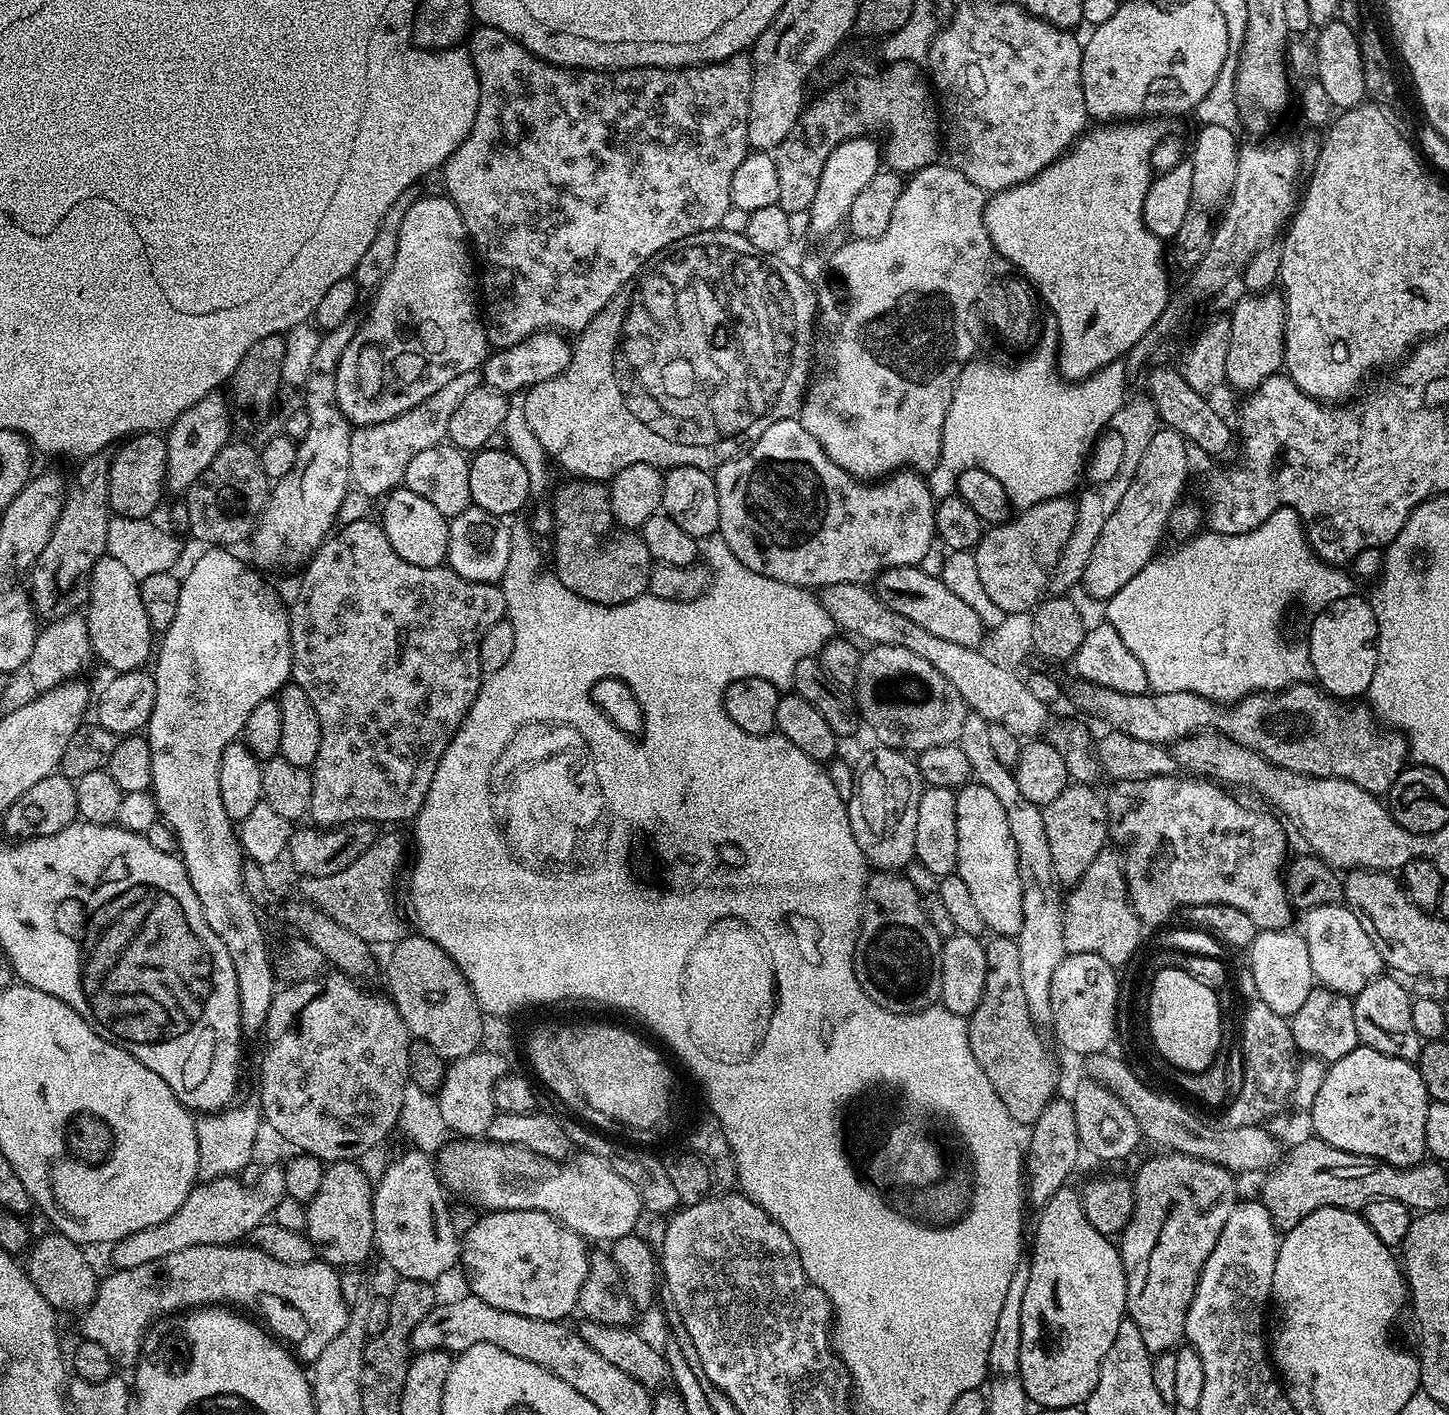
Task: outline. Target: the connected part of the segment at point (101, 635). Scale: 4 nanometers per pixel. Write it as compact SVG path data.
M107 554L100 561L88 579L88 603L86 619L92 650L97 661L101 660L113 673L138 671L154 656L154 633L142 606L140 581L118 562L118 558Z

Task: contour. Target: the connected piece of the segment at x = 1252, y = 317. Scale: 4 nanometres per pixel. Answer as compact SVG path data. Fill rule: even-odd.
M1279 291L1244 294L1230 311L1230 354L1226 354L1225 381L1243 394L1251 394L1266 378L1284 368L1284 297Z

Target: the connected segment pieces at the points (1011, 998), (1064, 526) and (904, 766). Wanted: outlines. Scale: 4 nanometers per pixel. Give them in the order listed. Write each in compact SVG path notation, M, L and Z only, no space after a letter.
M993 935L991 939L992 941L987 941L986 944L986 986L982 990L982 1002L978 1002L972 1015L967 1017L970 1050L974 1050L974 1058L978 1058L978 1066L982 1066L982 1074L990 1078L994 1094L1002 1098L1006 1114L1010 1114L1010 1118L1018 1126L1030 1126L1057 1095L1056 1083L1059 1082L1060 1076L1056 1073L1056 1060L1052 1057L1051 1050L1044 1045L1044 1040L1040 1037L1041 1029L1030 1018L1030 1006L1026 1006L1015 939L998 935Z
M1068 496L1050 498L985 531L980 545L974 550L979 581L987 597L999 609L1008 614L1028 614L1040 603L1048 587L1048 579L1062 554L1062 546L1066 546L1066 538L1070 538L1076 525L1076 503Z
M883 746L875 747L861 758L860 768L858 764L855 769L854 794L846 802L850 826L854 830L854 842L858 842L869 865L880 870L904 870L908 863L913 863L916 854L914 830L918 830L918 802L922 791L920 770L917 761L909 758L903 751Z

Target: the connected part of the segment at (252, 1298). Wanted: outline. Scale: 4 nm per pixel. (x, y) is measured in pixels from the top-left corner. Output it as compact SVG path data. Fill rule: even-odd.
M199 1244L186 1250L178 1250L174 1254L166 1254L142 1266L117 1268L109 1273L105 1280L103 1277L97 1283L96 1297L92 1299L92 1305L84 1309L79 1317L79 1335L90 1342L98 1342L98 1346L102 1346L106 1354L110 1354L113 1365L120 1367L121 1364L124 1368L129 1367L128 1369L139 1361L144 1337L157 1320L205 1306L235 1306L237 1309L247 1310L253 1317L262 1321L263 1327L271 1332L277 1341L290 1346L297 1360L311 1362L318 1358L318 1354L322 1354L322 1350L326 1350L326 1345L332 1340L331 1335L324 1333L324 1320L334 1319L340 1308L342 1309L341 1273L332 1265L319 1258L313 1258L307 1264L290 1266L251 1246Z

